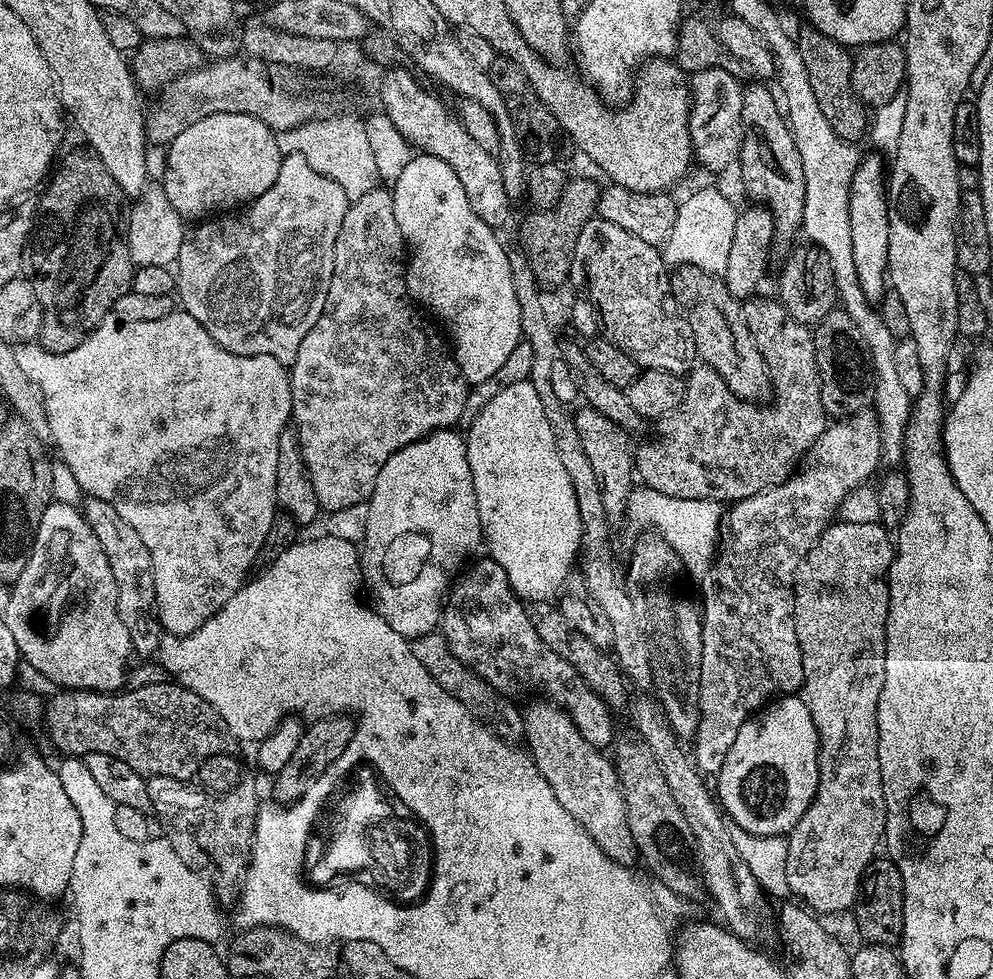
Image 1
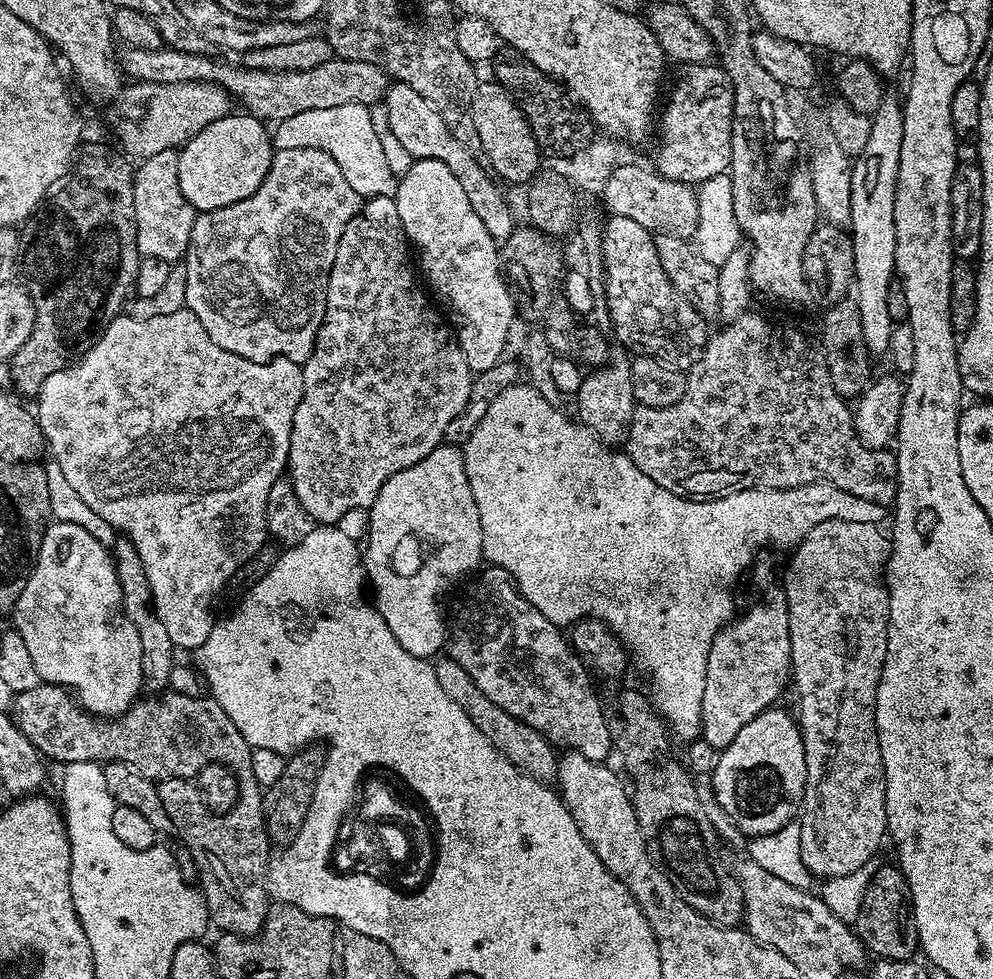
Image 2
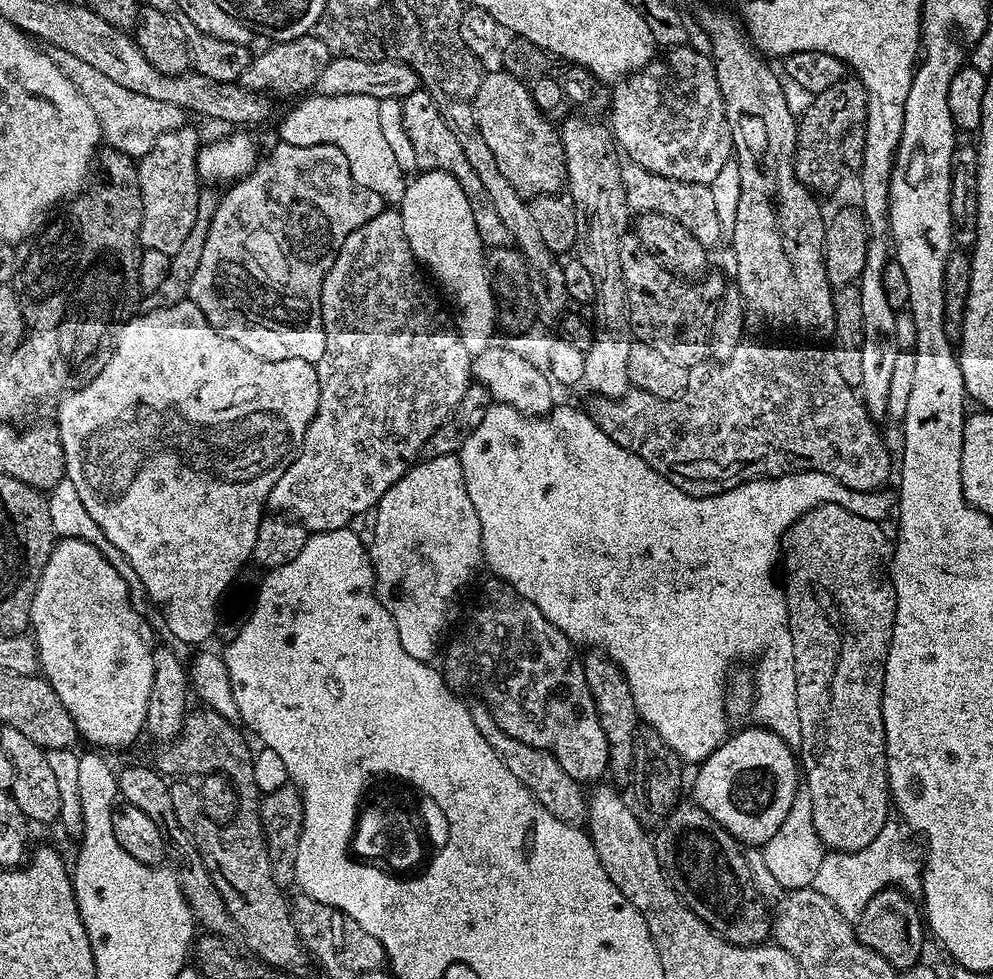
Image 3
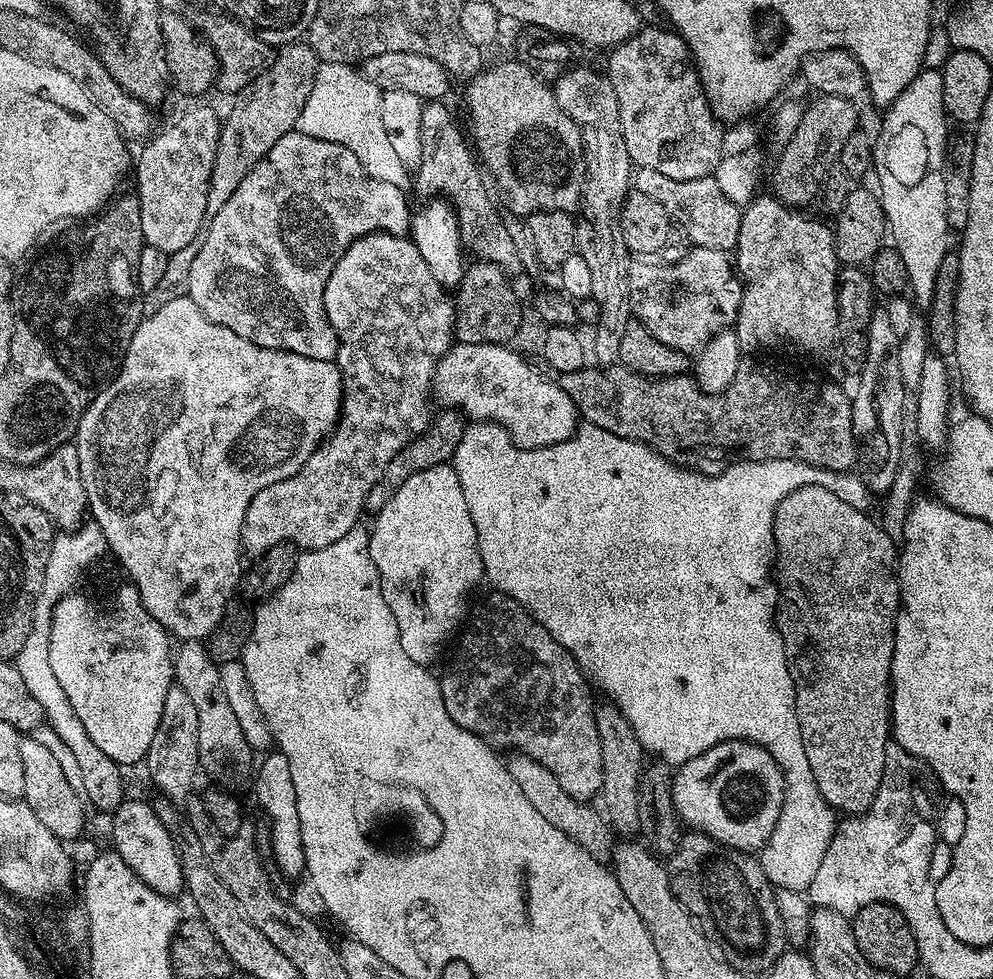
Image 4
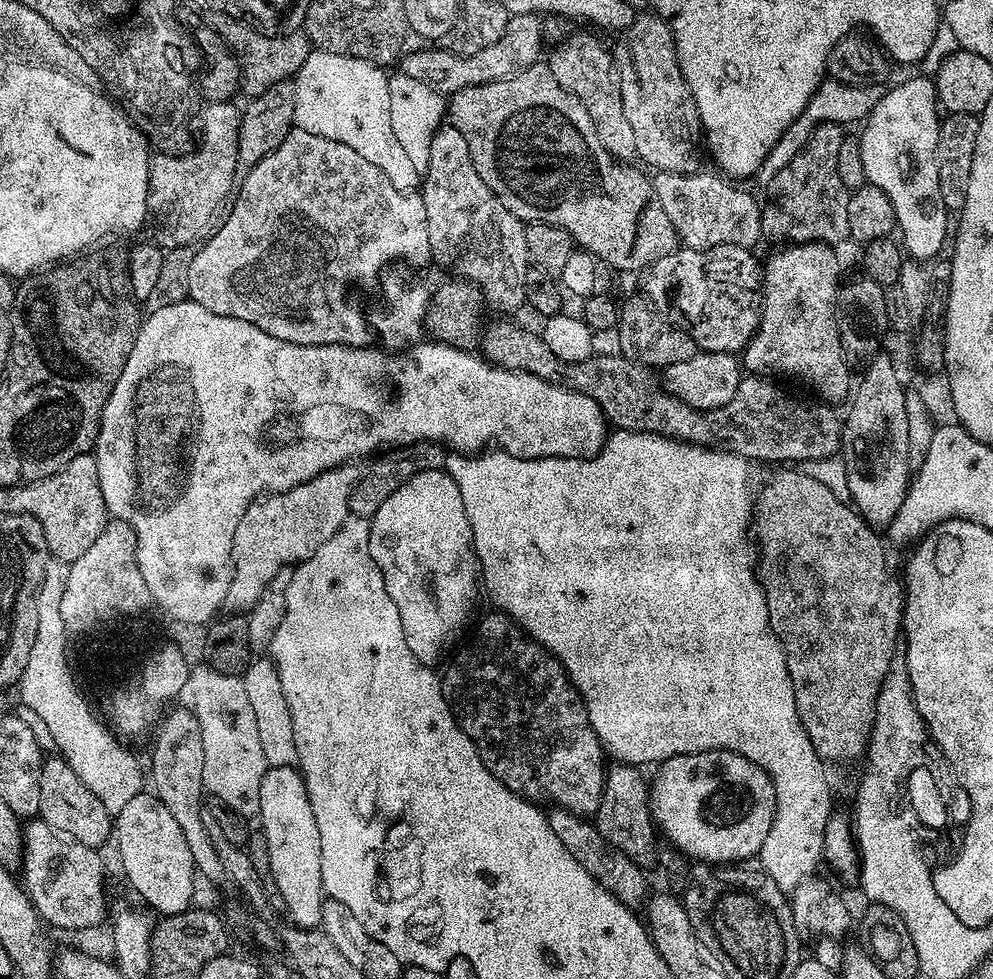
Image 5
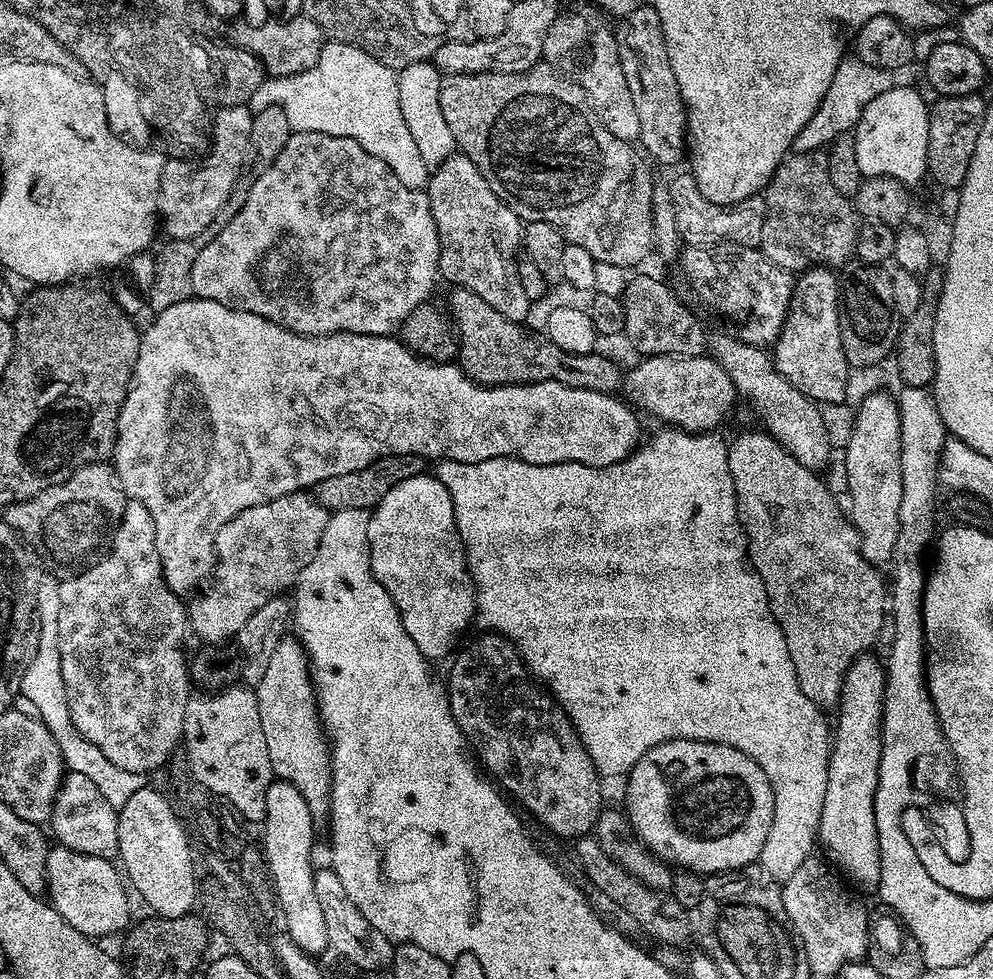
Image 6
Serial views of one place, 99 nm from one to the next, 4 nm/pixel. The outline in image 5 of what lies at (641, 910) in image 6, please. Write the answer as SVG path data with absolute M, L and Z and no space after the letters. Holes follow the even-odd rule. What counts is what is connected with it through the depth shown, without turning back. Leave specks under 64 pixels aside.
M553 807L551 811L552 813L547 813L546 816L550 830L554 830L558 842L562 842L562 846L566 846L566 850L570 850L570 854L574 854L574 858L578 858L578 866L582 866L582 870L586 870L586 874L590 874L602 887L610 890L610 894L614 894L614 898L618 898L618 902L622 902L633 910L639 909L639 904L641 907L646 900L645 873L641 868L634 862L630 862L630 858L626 858L626 854L622 854L616 848L610 848L602 838L600 831L596 829L595 823L570 814L564 808Z

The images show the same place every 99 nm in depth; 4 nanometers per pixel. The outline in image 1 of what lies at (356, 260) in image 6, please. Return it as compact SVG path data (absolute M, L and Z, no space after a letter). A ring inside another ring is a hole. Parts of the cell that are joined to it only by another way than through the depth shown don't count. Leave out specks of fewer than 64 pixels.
M302 154L284 156L274 186L253 200L247 211L205 219L185 235L174 265L176 292L184 303L183 311L198 318L210 338L226 350L239 356L278 358L278 362L291 366L298 358L302 338L310 334L314 322L324 313L334 270L335 243L349 203L342 186L326 178L326 174L318 174Z

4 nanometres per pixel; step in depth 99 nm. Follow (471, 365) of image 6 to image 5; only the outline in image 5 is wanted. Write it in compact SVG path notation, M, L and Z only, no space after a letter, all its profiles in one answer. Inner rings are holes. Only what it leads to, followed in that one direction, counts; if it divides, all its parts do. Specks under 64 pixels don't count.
M489 323L482 333L482 355L489 364L511 372L534 374L551 384L594 398L604 417L616 430L653 432L686 444L701 444L721 452L733 452L749 462L755 460L831 460L841 451L844 438L842 416L833 405L819 398L807 400L784 392L771 379L745 375L726 406L705 412L671 396L653 369L624 356L593 354L582 362L562 362L544 344L539 331L527 332L516 324Z

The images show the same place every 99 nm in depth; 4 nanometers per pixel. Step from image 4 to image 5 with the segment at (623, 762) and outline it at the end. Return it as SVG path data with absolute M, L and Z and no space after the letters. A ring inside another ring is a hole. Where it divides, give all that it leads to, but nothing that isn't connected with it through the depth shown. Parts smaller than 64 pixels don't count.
M619 762L613 763L607 769L602 802L596 811L594 823L610 848L626 854L626 858L630 858L630 862L637 864L641 870L649 870L652 867L655 869L658 864L658 829L650 807L650 784L640 772L643 771L635 764Z

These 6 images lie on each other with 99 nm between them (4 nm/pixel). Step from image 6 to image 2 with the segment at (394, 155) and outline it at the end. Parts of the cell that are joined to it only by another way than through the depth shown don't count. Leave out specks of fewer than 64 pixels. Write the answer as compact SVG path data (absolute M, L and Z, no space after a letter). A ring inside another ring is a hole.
M347 104L346 106L330 106L327 110L302 110L302 114L294 114L294 118L286 118L275 125L271 133L273 145L276 148L317 148L326 150L334 162L342 170L346 182L358 190L361 198L374 196L396 195L396 185L398 183L397 173L390 170L390 165L386 163L386 150L382 150L382 142L378 138L378 130L374 130L374 122L368 113L369 105Z

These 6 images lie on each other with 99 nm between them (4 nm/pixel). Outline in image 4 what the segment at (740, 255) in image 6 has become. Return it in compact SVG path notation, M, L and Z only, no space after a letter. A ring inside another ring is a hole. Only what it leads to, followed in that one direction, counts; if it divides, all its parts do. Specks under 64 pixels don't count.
M693 247L677 264L656 264L660 262L632 262L628 266L630 302L632 315L658 342L666 342L679 352L699 354L708 347L720 332L727 332L735 325L744 297L744 286L736 271L733 257L723 248Z

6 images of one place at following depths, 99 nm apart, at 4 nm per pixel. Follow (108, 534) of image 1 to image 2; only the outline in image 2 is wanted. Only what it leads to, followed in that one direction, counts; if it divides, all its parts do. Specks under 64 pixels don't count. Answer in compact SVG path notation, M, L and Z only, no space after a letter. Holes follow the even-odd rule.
M127 538L117 539L111 545L112 559L116 561L116 573L118 574L118 586L124 595L124 612L134 622L138 630L138 642L142 645L142 678L144 688L149 693L160 694L168 688L170 670L174 663L174 649L170 642L170 634L163 624L162 618L158 618L156 607L152 601L150 590L150 578L146 578L146 566L142 566L142 558L138 558L138 550L134 550L134 542Z

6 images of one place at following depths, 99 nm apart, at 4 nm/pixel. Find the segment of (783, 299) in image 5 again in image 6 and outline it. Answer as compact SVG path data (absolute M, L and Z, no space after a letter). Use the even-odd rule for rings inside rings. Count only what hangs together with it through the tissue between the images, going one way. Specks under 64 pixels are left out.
M828 266L809 268L795 277L792 301L788 303L788 316L784 319L780 337L770 348L772 362L776 365L778 374L782 374L782 378L786 378L786 382L790 382L790 386L794 386L803 396L817 401L822 406L840 404L848 396L850 369L846 354L842 350L841 315L842 301L837 273Z

